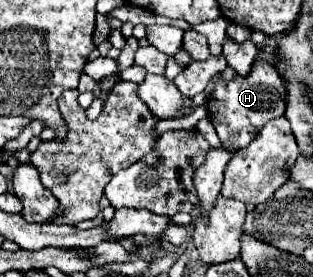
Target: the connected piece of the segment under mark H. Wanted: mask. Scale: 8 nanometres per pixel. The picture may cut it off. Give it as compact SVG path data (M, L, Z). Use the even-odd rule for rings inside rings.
M257 60L253 62L253 68L247 78L237 76L227 86L217 84L215 92L207 98L207 110L211 116L211 122L215 124L215 130L223 142L223 146L231 146L233 150L241 150L249 146L255 132L259 132L261 126L265 126L271 118L285 114L285 86L279 78L279 72L273 64ZM213 94L219 94L217 100L213 100Z

